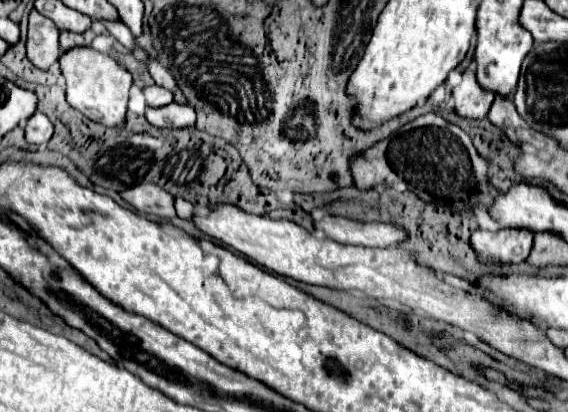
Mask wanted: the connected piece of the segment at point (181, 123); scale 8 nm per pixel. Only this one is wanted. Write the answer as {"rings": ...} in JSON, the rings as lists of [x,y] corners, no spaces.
{"rings":[[[170,103],[160,109],[146,107],[146,119],[154,127],[192,127],[196,123],[196,111],[190,105],[178,105]]]}

